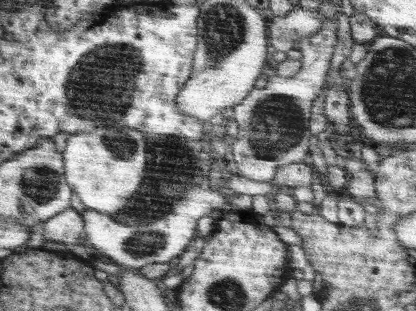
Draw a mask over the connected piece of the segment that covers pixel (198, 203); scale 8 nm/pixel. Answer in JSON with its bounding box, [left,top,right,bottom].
[81,185,234,270]

